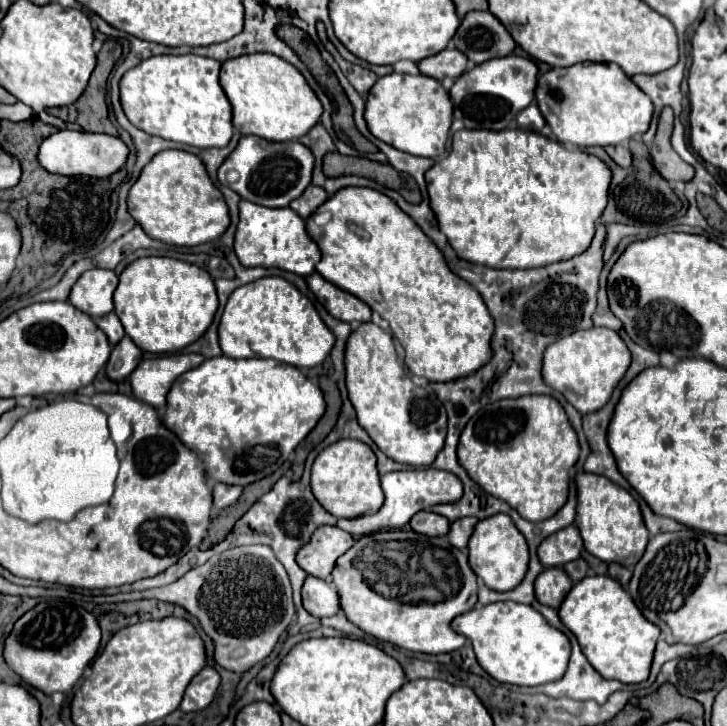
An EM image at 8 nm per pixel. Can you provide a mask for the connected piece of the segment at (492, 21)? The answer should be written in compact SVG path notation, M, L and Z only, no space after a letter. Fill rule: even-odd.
M469 12L457 34L453 36L453 44L461 50L473 64L483 64L491 58L501 58L513 52L515 40L505 30L505 26L491 12Z

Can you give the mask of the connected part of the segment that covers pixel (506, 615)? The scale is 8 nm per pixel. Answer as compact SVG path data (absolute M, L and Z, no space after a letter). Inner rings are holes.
M495 602L473 608L453 620L453 630L467 636L475 648L481 668L499 682L517 686L539 686L559 680L571 656L569 638L551 626L541 612L517 602Z

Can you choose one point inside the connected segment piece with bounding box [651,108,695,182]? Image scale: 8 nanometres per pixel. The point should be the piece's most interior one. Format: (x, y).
(666, 161)

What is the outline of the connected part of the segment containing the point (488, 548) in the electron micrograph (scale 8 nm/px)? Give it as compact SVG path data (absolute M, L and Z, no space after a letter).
M495 514L485 520L479 520L475 532L469 540L469 564L473 572L493 590L513 590L521 584L527 564L529 564L529 546L525 536L515 528L513 520L507 514Z

